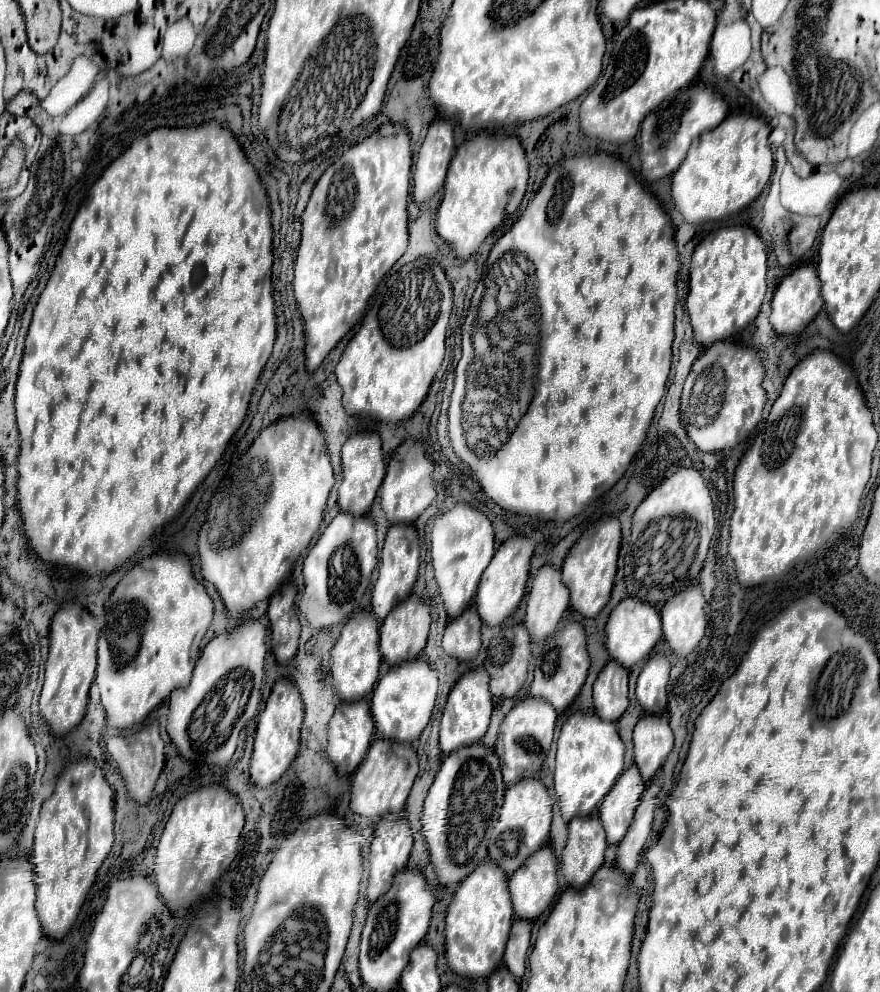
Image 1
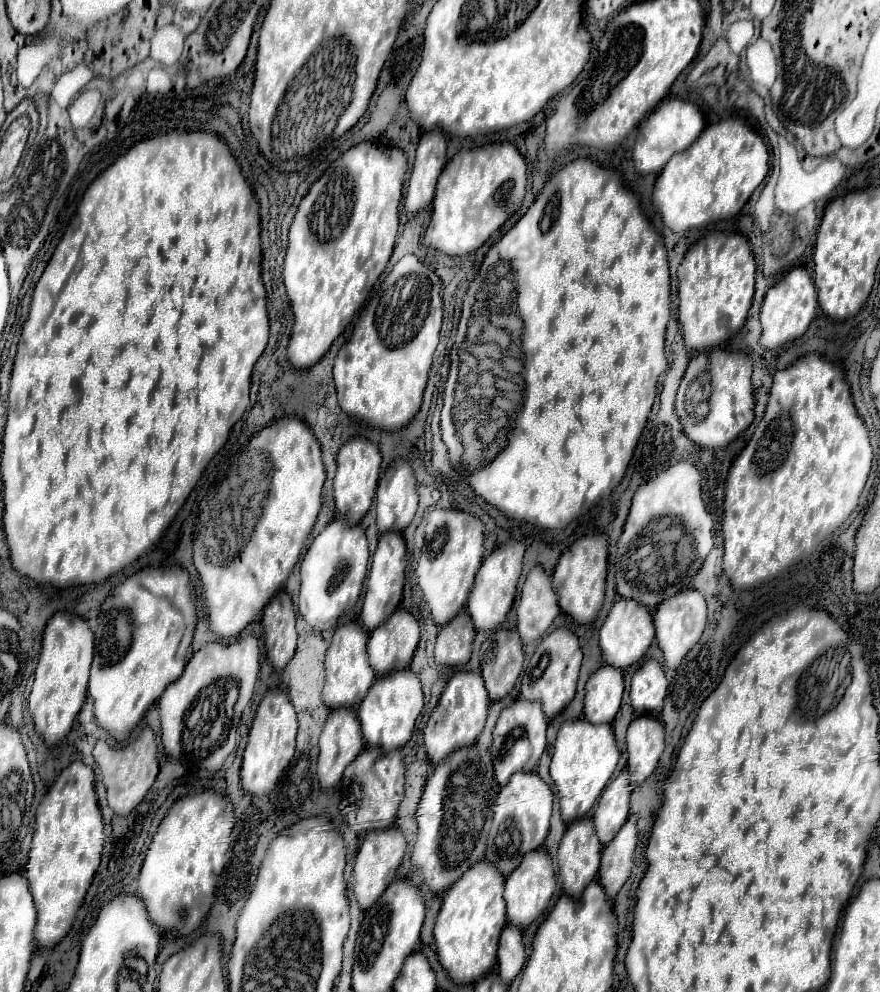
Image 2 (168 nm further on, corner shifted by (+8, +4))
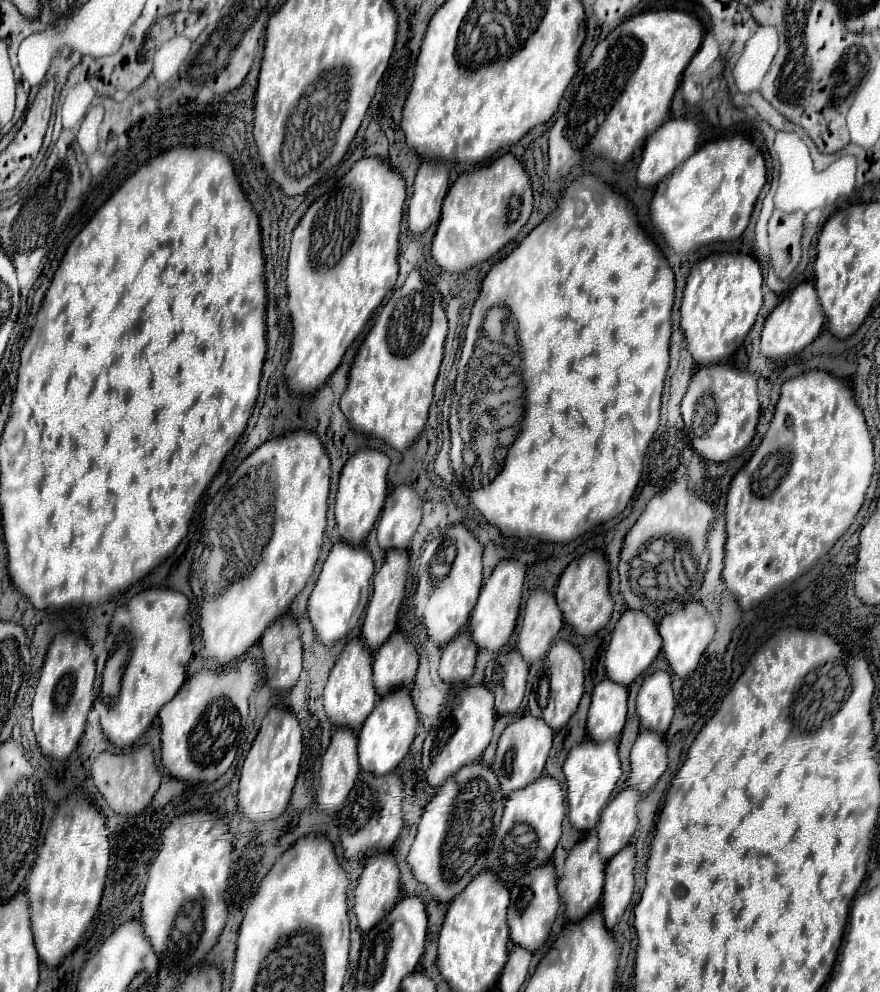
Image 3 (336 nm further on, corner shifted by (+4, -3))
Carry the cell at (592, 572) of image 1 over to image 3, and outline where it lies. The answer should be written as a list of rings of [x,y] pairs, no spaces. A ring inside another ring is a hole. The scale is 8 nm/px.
[[[587,552],[577,558],[563,570],[557,590],[555,590],[557,604],[565,616],[565,622],[581,636],[593,636],[601,628],[605,628],[611,620],[613,612],[613,598],[609,594],[609,564],[603,552]]]

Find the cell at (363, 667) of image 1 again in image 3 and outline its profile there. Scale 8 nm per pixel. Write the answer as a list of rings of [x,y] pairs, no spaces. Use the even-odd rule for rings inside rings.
[[[361,638],[347,642],[343,652],[339,654],[339,658],[337,658],[337,662],[335,662],[335,666],[329,674],[325,694],[323,694],[325,714],[335,726],[359,730],[363,726],[365,718],[369,716],[369,710],[373,710],[375,700],[377,700],[377,692],[375,692],[375,686],[373,686],[371,664],[373,664],[373,654]]]

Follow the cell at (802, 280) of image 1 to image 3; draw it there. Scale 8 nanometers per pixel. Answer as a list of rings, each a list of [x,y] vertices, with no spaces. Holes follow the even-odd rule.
[[[807,282],[799,284],[769,314],[765,328],[761,332],[761,354],[767,358],[783,358],[801,352],[819,336],[823,322],[825,322],[825,314],[821,310],[815,286]]]

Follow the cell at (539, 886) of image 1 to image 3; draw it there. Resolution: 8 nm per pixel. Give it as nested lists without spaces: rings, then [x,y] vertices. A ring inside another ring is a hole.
[[[551,862],[539,866],[537,870],[531,870],[521,882],[517,882],[511,890],[511,904],[509,904],[509,930],[511,930],[511,942],[517,946],[523,946],[525,950],[537,950],[543,946],[543,942],[549,936],[551,924],[559,912],[559,894],[557,894],[557,874]]]

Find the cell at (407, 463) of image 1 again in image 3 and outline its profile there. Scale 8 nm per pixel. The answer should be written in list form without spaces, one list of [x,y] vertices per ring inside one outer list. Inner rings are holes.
[[[399,484],[393,488],[393,492],[387,496],[381,518],[377,522],[377,540],[379,546],[389,548],[401,548],[405,550],[421,524],[423,508],[419,494],[407,486]]]

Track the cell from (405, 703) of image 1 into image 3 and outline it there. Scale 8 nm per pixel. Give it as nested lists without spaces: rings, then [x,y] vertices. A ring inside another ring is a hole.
[[[409,688],[395,690],[393,694],[387,694],[377,702],[369,718],[365,720],[365,726],[359,732],[359,764],[365,772],[371,772],[375,776],[383,776],[399,766],[399,762],[407,756],[411,742],[415,740],[419,726],[419,718],[411,700]]]

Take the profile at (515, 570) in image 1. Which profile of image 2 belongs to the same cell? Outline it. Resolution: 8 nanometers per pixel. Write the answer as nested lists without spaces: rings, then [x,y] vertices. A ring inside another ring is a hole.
[[[509,541],[501,547],[497,547],[481,565],[473,591],[469,593],[469,601],[467,601],[467,609],[469,615],[473,619],[473,625],[477,629],[495,629],[499,627],[509,609],[513,607],[513,599],[517,593],[517,581],[521,577],[521,561],[523,561],[523,553],[525,553],[525,545],[519,541]]]

